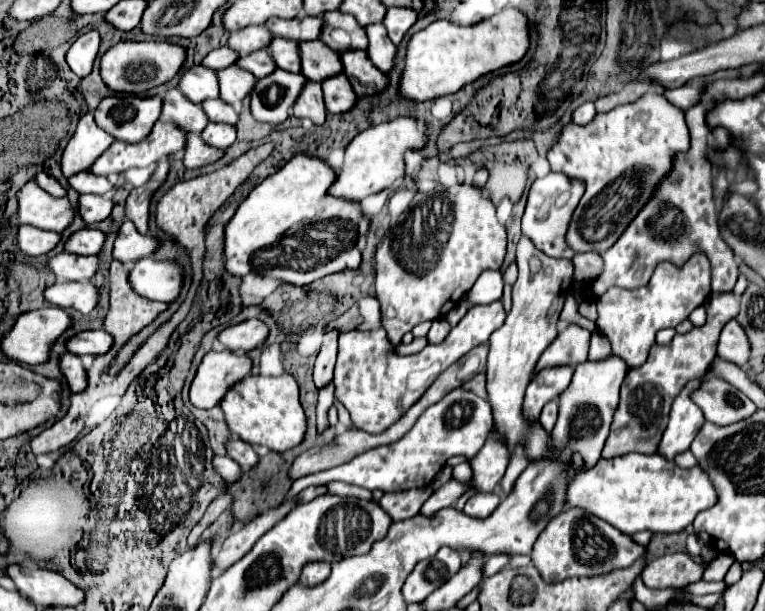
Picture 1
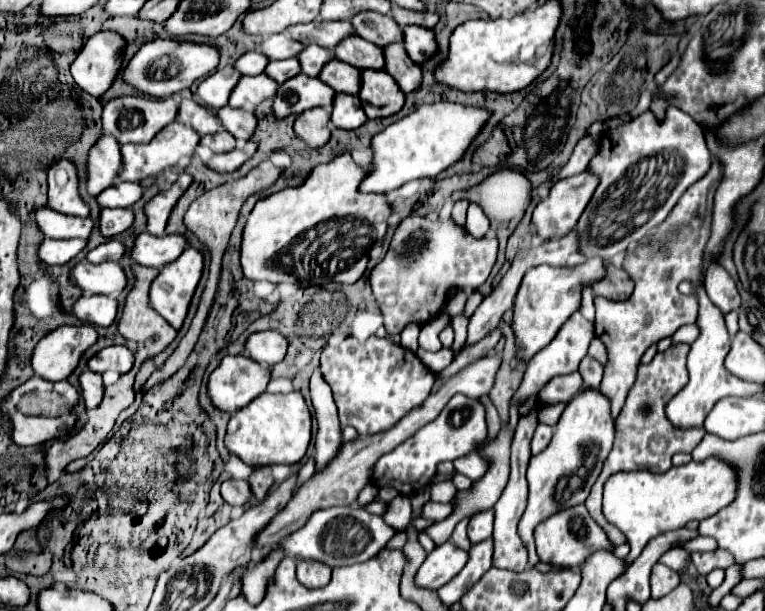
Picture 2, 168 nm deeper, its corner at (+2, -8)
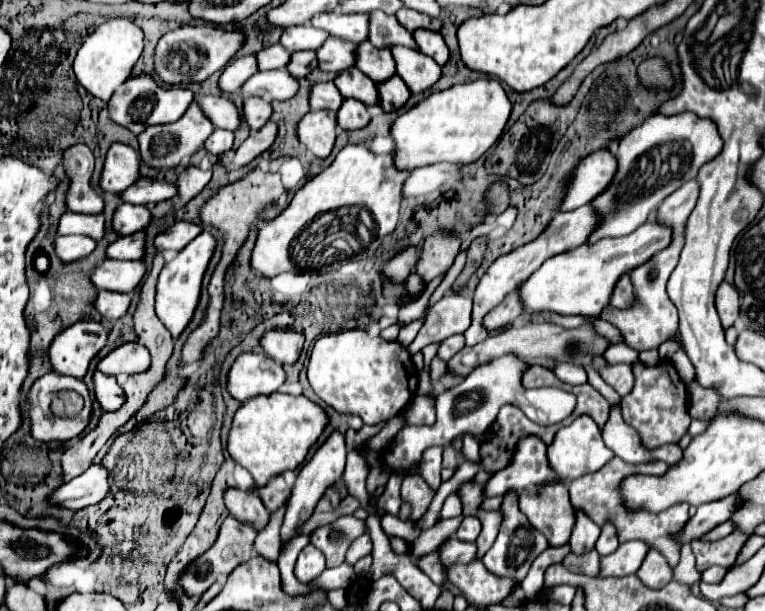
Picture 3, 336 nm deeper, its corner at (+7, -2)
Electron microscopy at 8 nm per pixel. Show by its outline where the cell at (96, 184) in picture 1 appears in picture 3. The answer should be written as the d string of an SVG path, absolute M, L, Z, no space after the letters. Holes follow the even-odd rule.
M141 177L127 191L123 191L121 197L125 203L135 203L135 205L159 203L159 201L177 197L177 185L167 183L167 181L155 181L155 179Z

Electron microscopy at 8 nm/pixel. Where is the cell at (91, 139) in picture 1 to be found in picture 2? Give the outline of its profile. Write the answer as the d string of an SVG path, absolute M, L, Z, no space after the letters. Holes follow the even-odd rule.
M102 135L88 151L86 189L90 195L104 191L116 183L116 169L120 169L120 145L112 135Z

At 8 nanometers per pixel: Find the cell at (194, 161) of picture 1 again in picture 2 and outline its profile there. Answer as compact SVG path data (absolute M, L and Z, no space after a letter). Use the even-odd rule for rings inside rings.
M248 141L242 149L234 149L228 153L220 153L220 155L212 155L210 159L204 161L204 165L216 173L228 173L238 169L246 159L250 159L256 151L256 143Z

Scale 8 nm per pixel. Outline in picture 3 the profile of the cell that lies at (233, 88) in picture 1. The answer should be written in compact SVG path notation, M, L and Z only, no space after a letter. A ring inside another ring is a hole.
M259 71L241 89L243 97L261 97L267 101L287 101L299 91L297 79L287 71Z

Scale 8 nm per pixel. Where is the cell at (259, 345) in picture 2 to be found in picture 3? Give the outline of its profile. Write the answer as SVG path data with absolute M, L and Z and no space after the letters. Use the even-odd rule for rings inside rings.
M275 329L261 337L263 353L281 365L293 365L301 355L303 343L305 343L305 337L303 333L297 333L297 331Z

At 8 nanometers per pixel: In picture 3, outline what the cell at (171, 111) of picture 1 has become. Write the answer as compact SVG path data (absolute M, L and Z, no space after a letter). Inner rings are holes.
M211 95L211 97L195 97L195 99L201 103L207 117L213 119L215 127L227 129L227 131L235 131L241 127L243 115L229 97Z

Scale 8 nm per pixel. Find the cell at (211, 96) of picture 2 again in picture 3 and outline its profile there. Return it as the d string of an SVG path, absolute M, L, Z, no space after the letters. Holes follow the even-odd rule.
M247 55L247 57L239 57L235 61L231 61L223 71L221 71L221 77L219 77L219 87L223 91L239 91L243 87L243 83L255 75L259 71L257 67L257 57L255 55Z

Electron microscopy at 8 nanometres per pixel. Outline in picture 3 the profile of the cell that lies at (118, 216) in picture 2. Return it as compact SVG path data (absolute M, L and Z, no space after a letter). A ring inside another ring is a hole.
M123 203L113 215L113 227L119 235L131 235L147 229L151 223L151 213L143 205Z

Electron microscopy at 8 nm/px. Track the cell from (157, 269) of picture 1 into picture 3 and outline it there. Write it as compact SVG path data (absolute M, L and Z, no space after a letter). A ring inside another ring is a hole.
M203 231L173 261L169 261L159 275L155 309L157 309L157 317L171 331L173 339L177 339L185 331L189 321L193 319L193 313L195 313L199 297L201 297L201 281L203 281L203 275L205 275L205 269L207 269L211 257L213 257L215 245L217 245L215 237L209 231Z

